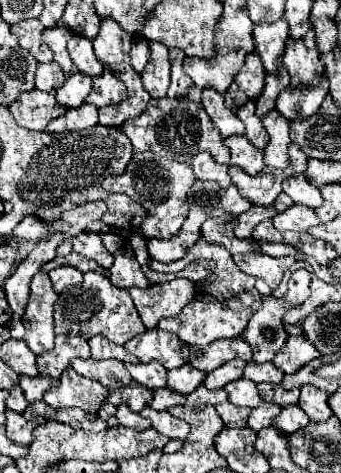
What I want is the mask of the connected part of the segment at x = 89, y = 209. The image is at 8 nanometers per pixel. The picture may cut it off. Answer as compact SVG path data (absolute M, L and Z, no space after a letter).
M103 201L97 203L85 203L69 213L65 213L59 221L57 227L65 239L77 235L81 229L91 229L91 231L109 231L109 225L101 223L101 215L107 211L107 205Z

